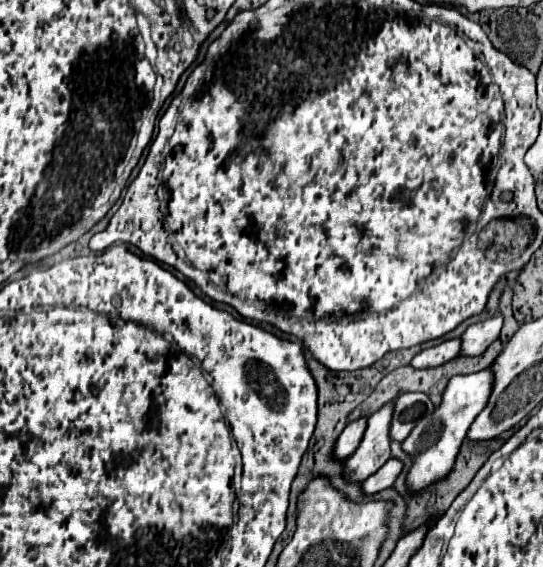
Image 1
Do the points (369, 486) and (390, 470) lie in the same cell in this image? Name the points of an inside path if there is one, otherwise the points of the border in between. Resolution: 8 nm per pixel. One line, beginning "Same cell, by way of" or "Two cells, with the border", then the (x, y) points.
Same cell, by way of (379, 478)

